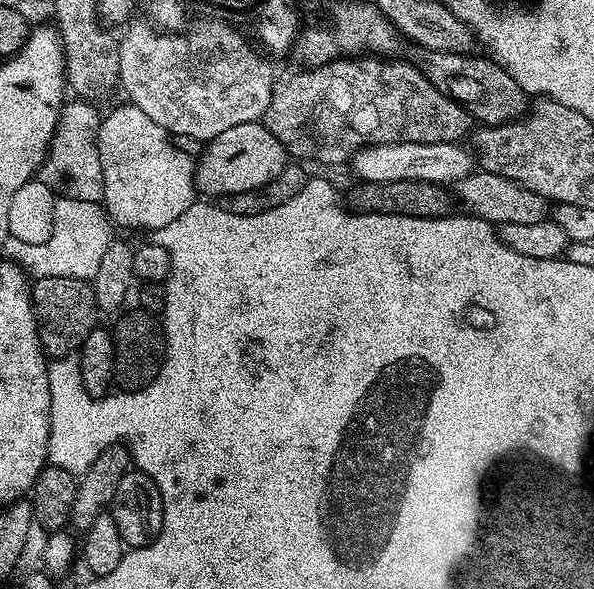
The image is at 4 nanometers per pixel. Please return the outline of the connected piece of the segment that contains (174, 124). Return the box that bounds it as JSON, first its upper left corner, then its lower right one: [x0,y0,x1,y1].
[118,21,276,144]

